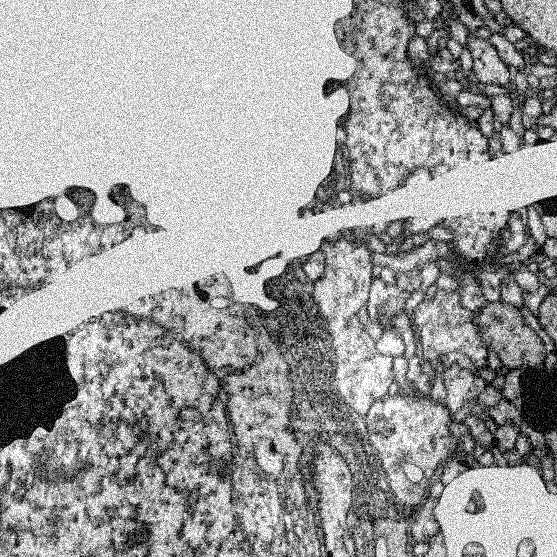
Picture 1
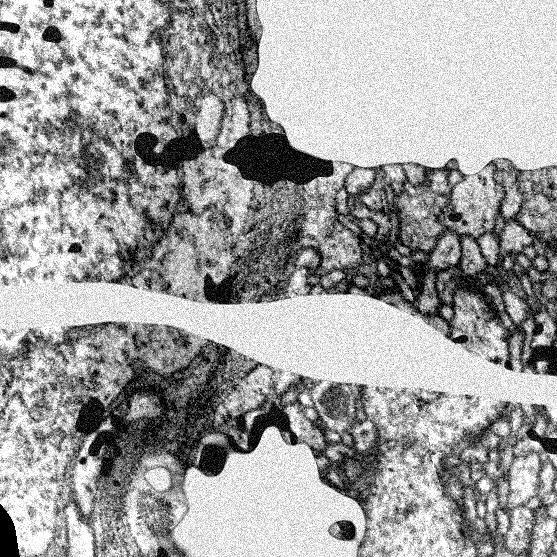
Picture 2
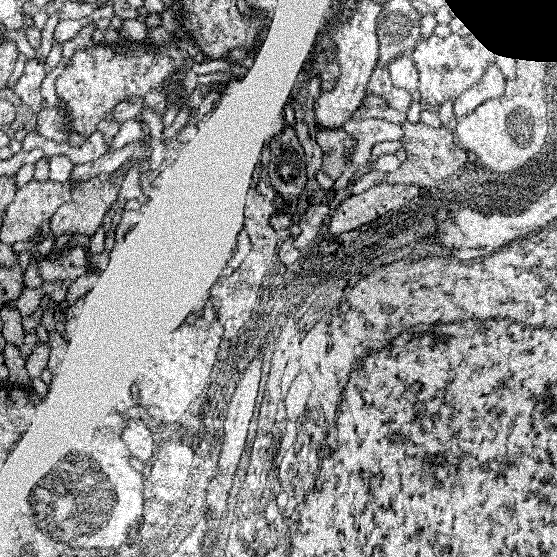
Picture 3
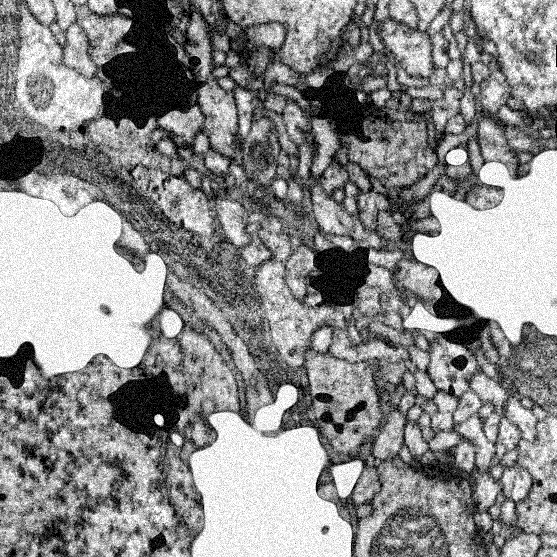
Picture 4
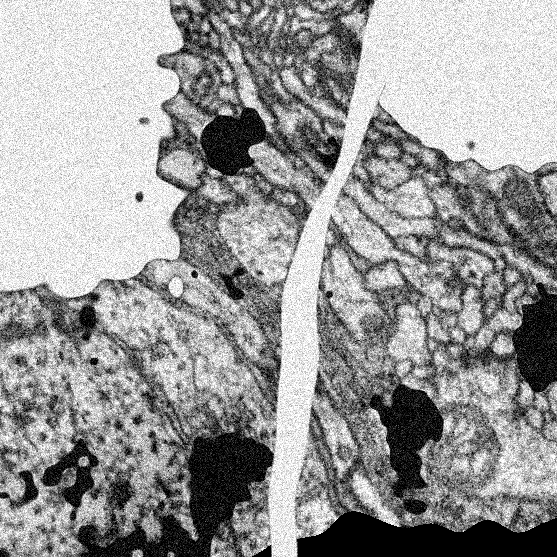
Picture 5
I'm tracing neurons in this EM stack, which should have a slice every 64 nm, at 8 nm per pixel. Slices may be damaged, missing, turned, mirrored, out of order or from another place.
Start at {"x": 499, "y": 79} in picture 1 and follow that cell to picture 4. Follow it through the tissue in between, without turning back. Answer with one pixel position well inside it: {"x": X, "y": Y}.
{"x": 413, "y": 49}

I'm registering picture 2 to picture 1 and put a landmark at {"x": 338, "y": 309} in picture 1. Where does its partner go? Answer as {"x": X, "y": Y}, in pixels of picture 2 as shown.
{"x": 315, "y": 225}

